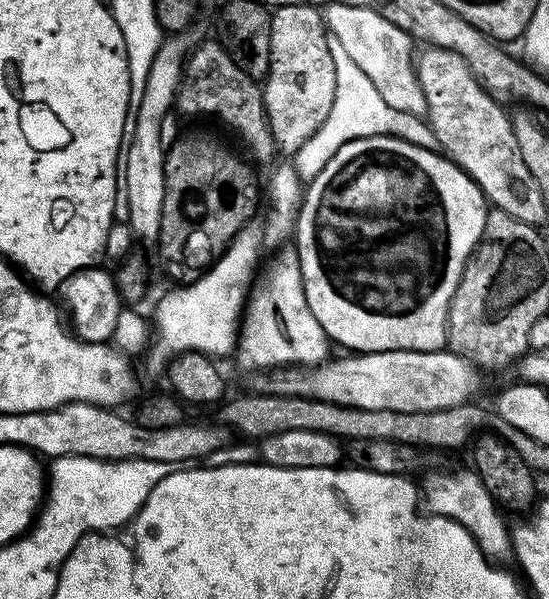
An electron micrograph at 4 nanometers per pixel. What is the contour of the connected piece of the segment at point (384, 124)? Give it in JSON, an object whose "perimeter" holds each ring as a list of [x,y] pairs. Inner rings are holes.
{"perimeter":[[[363,73],[361,77],[341,77],[341,97],[335,97],[335,102],[332,104],[327,119],[324,120],[323,127],[318,129],[311,139],[307,139],[299,151],[292,156],[291,164],[300,180],[312,180],[327,165],[327,160],[335,155],[335,151],[350,140],[351,134],[354,133],[359,135],[394,135],[433,152],[440,150],[433,129],[420,116],[397,112],[394,108],[387,107],[387,103],[383,102],[383,97],[379,95],[379,91],[369,93],[369,97],[365,97],[366,77],[367,75]],[[357,85],[361,85],[361,97],[357,97],[357,93],[353,93],[353,89],[357,89]],[[349,105],[357,105],[357,109],[361,109],[361,117],[357,117],[357,113],[353,113],[353,109],[349,109]],[[365,105],[369,105],[369,109],[365,109]],[[337,109],[349,109],[349,121],[345,121],[345,117],[341,117],[341,113],[337,113]]]}

